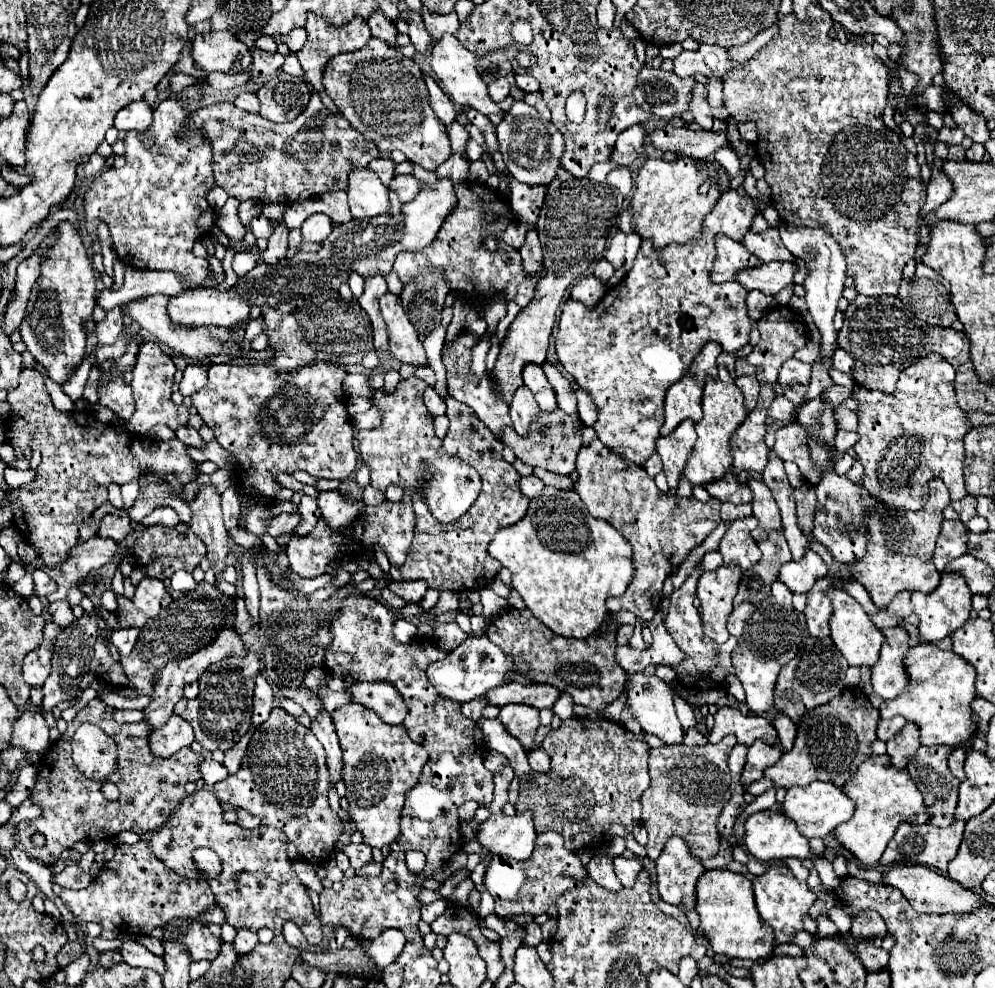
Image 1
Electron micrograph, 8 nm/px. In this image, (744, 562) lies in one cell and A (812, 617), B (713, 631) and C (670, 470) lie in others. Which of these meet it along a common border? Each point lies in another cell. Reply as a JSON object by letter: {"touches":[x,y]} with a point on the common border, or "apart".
{"A":"apart","B":{"touches":[734,566]},"C":"apart"}

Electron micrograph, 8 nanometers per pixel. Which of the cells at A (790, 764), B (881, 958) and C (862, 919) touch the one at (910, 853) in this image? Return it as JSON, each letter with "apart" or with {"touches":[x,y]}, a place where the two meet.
{"A":"apart","B":"apart","C":"apart"}

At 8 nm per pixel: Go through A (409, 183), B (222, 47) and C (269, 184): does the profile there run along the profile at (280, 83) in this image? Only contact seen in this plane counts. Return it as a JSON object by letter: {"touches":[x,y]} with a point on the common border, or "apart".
{"A":"apart","B":"apart","C":{"touches":[286,121]}}

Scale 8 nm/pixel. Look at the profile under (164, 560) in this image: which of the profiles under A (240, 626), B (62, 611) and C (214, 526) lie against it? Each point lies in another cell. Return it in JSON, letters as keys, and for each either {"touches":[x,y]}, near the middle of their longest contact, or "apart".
{"A":"apart","B":"apart","C":{"touches":[199,539]}}

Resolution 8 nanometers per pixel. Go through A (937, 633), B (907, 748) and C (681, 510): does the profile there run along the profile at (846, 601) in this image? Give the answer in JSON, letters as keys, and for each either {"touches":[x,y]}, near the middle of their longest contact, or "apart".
{"A":"apart","B":"apart","C":"apart"}

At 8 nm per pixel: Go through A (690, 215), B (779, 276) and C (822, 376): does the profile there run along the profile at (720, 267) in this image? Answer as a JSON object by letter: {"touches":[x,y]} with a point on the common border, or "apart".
{"A":"apart","B":{"touches":[745,267]},"C":"apart"}

